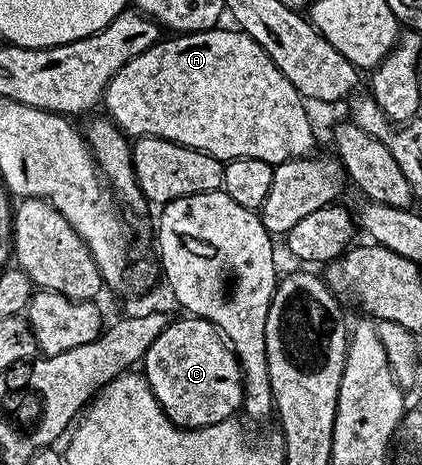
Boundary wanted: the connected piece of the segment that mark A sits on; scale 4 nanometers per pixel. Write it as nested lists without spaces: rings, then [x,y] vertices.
[[[239,28],[224,29],[172,36],[169,42],[161,41],[134,56],[134,60],[123,66],[104,89],[102,106],[108,109],[107,117],[129,139],[165,138],[206,152],[225,164],[237,158],[275,164],[311,155],[316,138],[304,107],[307,106],[305,99],[252,37]]]

